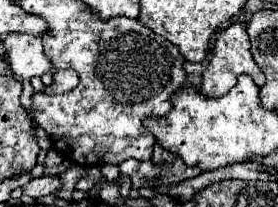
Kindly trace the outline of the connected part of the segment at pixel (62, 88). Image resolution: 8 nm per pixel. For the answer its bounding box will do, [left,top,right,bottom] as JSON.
[44,69,78,95]

